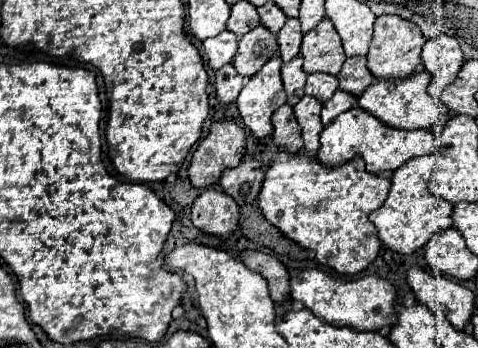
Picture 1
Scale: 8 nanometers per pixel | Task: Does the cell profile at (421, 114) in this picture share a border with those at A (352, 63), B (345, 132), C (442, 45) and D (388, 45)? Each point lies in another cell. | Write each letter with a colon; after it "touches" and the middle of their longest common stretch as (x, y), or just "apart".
A: touches (366, 88)
B: touches (390, 126)
C: touches (429, 83)
D: touches (398, 78)

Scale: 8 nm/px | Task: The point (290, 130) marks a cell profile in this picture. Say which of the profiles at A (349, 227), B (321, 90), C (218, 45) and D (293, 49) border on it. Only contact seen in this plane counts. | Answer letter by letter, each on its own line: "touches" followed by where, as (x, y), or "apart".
A: touches (288, 152)
B: apart
C: apart
D: apart

